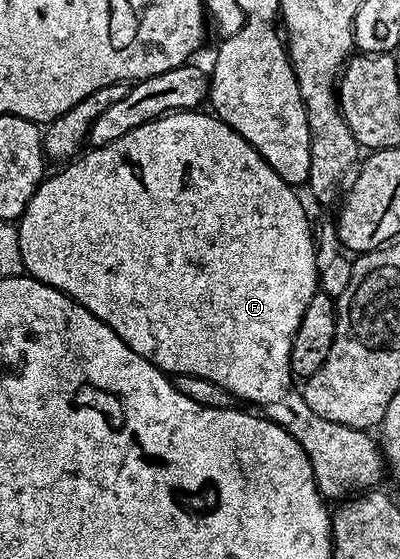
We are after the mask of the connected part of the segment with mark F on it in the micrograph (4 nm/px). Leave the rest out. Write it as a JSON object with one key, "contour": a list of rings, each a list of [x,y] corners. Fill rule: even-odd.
{"contour":[[[202,110],[193,111],[179,111],[168,112],[165,116],[157,117],[152,121],[148,121],[142,126],[136,126],[135,129],[129,130],[128,134],[124,134],[122,138],[116,138],[111,144],[100,146],[99,148],[90,148],[83,151],[77,158],[69,161],[65,166],[59,170],[55,176],[47,175],[39,184],[38,189],[32,194],[32,198],[28,202],[28,206],[24,210],[21,220],[17,221],[16,227],[18,230],[18,241],[20,242],[20,258],[22,259],[23,269],[34,279],[44,282],[48,286],[52,286],[56,290],[60,290],[66,296],[70,296],[77,304],[84,306],[96,318],[100,318],[109,326],[122,341],[128,345],[132,350],[136,350],[136,354],[140,354],[148,362],[152,362],[157,368],[161,368],[167,374],[174,376],[195,376],[196,378],[208,378],[208,382],[216,382],[216,386],[220,386],[226,392],[230,393],[231,397],[242,400],[247,400],[250,404],[259,404],[261,411],[265,413],[269,419],[273,420],[275,424],[279,424],[281,428],[286,428],[292,434],[292,438],[296,438],[296,442],[300,442],[300,446],[305,450],[306,456],[310,460],[315,473],[315,480],[318,483],[319,491],[323,497],[331,498],[330,496],[338,496],[337,498],[349,498],[357,493],[367,490],[374,490],[379,487],[378,484],[382,480],[382,468],[384,472],[384,452],[380,447],[379,441],[374,440],[369,431],[358,430],[352,434],[352,430],[348,426],[340,426],[336,422],[328,422],[324,418],[320,418],[320,414],[316,414],[316,410],[312,410],[312,406],[308,406],[308,402],[304,402],[301,391],[297,387],[290,388],[296,383],[296,377],[290,370],[290,355],[292,354],[292,342],[296,338],[296,330],[300,326],[300,320],[304,318],[304,312],[308,310],[308,304],[312,302],[314,293],[319,291],[318,286],[318,269],[320,267],[319,257],[314,257],[314,236],[310,233],[310,220],[306,217],[306,208],[302,205],[302,200],[297,196],[295,189],[284,180],[265,161],[260,153],[257,152],[244,138],[230,128],[222,120],[214,114],[207,114],[205,116]]]}

